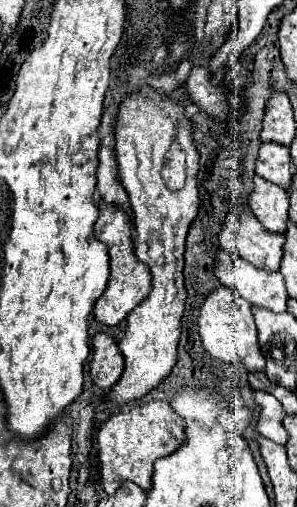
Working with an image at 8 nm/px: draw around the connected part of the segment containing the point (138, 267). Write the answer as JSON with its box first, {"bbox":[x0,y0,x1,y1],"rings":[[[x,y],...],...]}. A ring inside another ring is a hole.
{"bbox":[93,206,151,326],"rings":[[[105,206],[101,210],[101,216],[95,224],[95,236],[107,244],[109,248],[109,258],[111,258],[111,276],[105,294],[95,302],[93,316],[97,322],[105,326],[117,326],[127,318],[127,314],[139,306],[151,292],[151,272],[143,262],[137,260],[133,254],[133,236],[131,236],[131,226],[127,224],[127,214],[119,208]]]}

